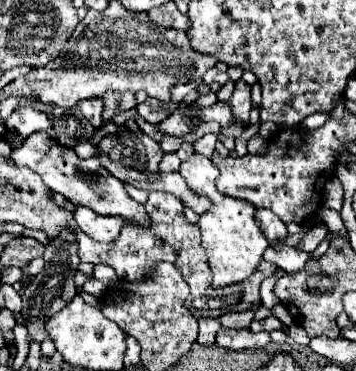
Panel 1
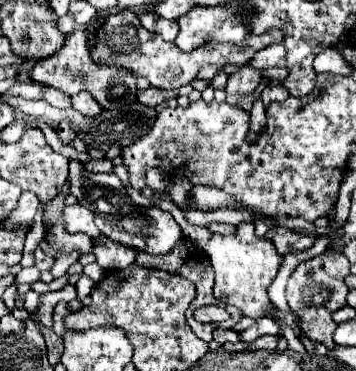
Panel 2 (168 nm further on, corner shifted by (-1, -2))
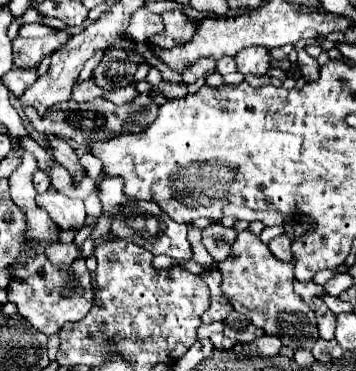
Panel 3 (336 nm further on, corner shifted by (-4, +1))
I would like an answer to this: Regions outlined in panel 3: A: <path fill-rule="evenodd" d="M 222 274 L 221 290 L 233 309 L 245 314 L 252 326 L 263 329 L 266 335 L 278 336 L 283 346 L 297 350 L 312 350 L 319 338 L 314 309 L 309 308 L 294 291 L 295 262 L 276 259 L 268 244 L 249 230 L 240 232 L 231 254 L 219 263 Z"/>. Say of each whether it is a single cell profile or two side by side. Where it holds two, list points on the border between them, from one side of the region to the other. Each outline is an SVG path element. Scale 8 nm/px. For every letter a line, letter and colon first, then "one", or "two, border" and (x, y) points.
A: one

